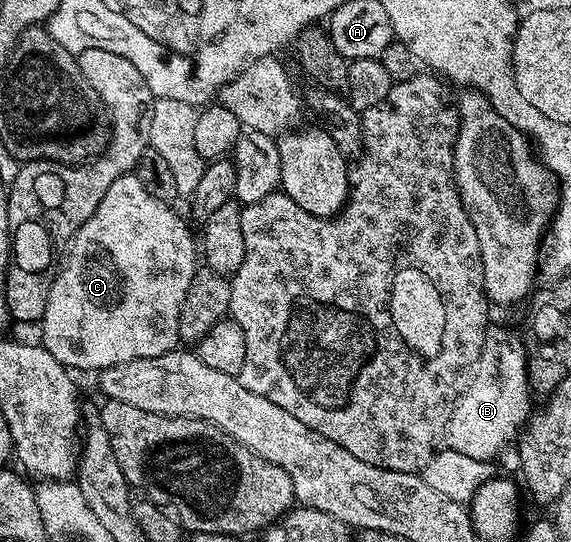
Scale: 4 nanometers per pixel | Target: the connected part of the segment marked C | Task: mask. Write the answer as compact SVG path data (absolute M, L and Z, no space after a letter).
M129 172L118 180L114 180L114 184L110 184L110 188L106 188L106 196L102 196L102 204L98 204L98 208L94 208L94 216L90 216L90 220L86 220L86 224L82 224L82 228L78 228L78 232L73 236L71 242L67 243L68 255L65 256L64 263L59 263L56 278L52 281L52 287L46 300L44 316L38 323L38 329L40 329L41 336L44 337L41 338L42 344L48 349L50 356L54 356L54 360L67 366L69 371L93 370L93 372L99 372L132 360L157 358L177 349L180 342L180 333L178 332L180 309L190 292L190 284L198 269L198 263L196 263L196 258L198 262L198 242L197 239L196 242L192 239L191 228L171 210L172 208L169 203L150 196L146 188L143 187L138 174Z

